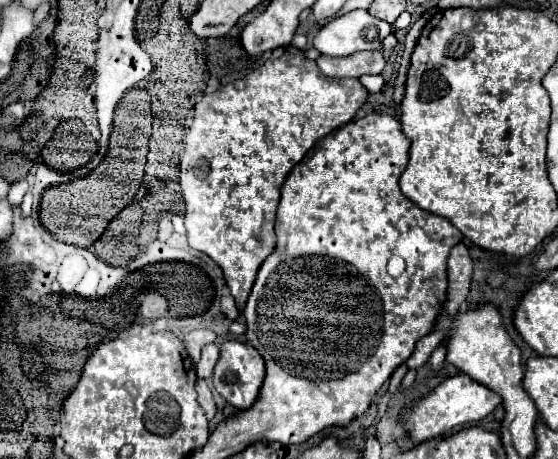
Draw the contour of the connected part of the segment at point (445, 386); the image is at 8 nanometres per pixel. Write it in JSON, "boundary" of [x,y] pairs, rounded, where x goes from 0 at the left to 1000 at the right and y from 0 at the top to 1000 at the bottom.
{"boundary":[[[824,813],[817,821],[796,826],[767,865],[749,874],[735,900],[720,900],[720,922],[724,922],[735,956],[742,965],[756,965],[756,961],[778,956],[799,939],[806,939],[817,926],[849,922],[849,917],[867,913],[875,900],[882,900],[889,891],[892,878],[900,878],[892,856],[860,839],[846,821]]]}

